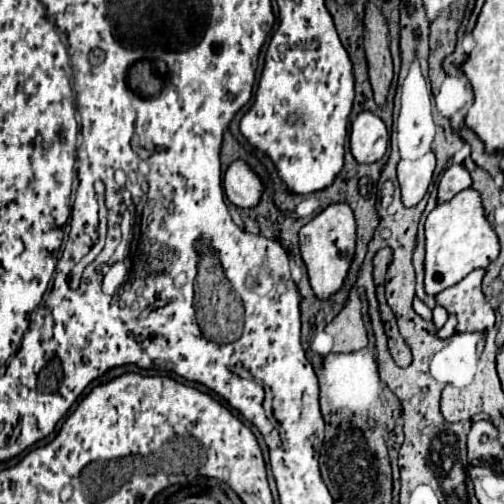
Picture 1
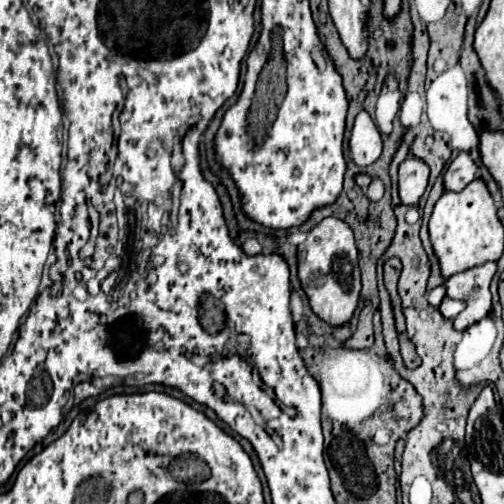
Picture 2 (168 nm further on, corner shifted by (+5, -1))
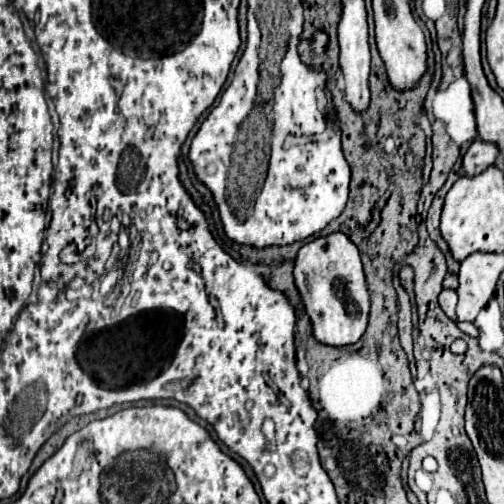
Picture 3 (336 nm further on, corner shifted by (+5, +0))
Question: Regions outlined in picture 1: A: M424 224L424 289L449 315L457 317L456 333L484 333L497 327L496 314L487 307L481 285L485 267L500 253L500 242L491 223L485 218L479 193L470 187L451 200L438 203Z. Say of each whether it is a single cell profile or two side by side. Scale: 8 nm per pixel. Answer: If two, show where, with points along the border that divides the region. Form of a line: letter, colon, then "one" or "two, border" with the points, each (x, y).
A: two, border (484, 269), (473, 269), (465, 277), (445, 287), (434, 296)

